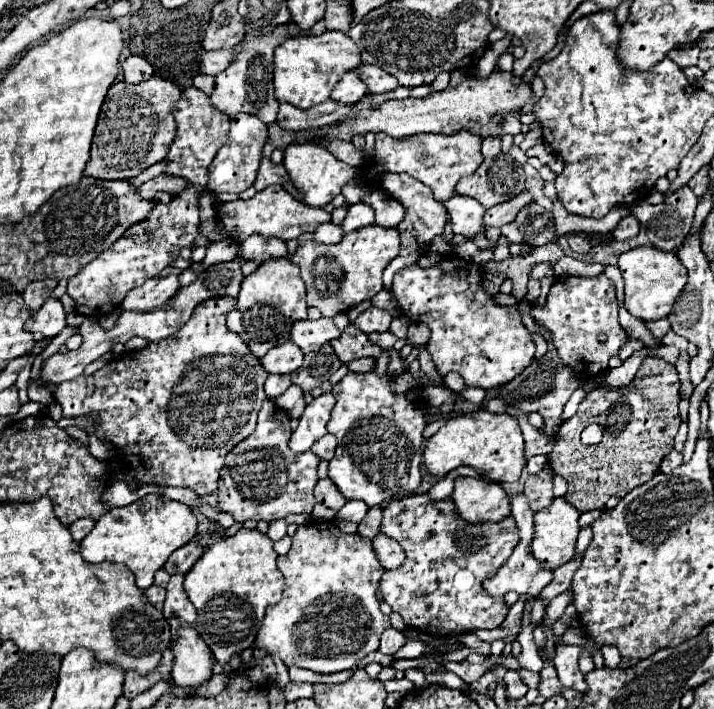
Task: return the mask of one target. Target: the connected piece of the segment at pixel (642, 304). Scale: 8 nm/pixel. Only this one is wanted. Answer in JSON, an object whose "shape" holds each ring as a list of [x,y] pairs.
{"shape":[[[637,246],[629,252],[623,252],[619,256],[619,270],[625,280],[625,308],[645,322],[667,318],[687,282],[687,270],[681,266],[677,254],[663,252],[653,246]]]}

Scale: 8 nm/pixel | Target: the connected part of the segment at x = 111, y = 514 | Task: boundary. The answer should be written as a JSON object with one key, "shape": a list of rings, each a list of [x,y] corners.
{"shape":[[[147,494],[123,508],[113,508],[101,516],[95,528],[81,540],[81,554],[87,562],[117,562],[135,574],[141,590],[153,584],[153,574],[163,568],[167,558],[189,542],[197,532],[197,518],[189,506],[159,494]]]}

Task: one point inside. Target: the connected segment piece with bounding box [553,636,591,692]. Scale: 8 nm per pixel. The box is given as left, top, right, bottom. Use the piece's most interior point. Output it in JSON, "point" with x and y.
{"point":[566,657]}

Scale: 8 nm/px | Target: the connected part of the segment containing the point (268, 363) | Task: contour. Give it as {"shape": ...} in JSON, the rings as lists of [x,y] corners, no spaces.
{"shape":[[[293,342],[279,344],[261,358],[263,368],[271,374],[291,374],[301,366],[301,362],[303,362],[303,352]]]}

